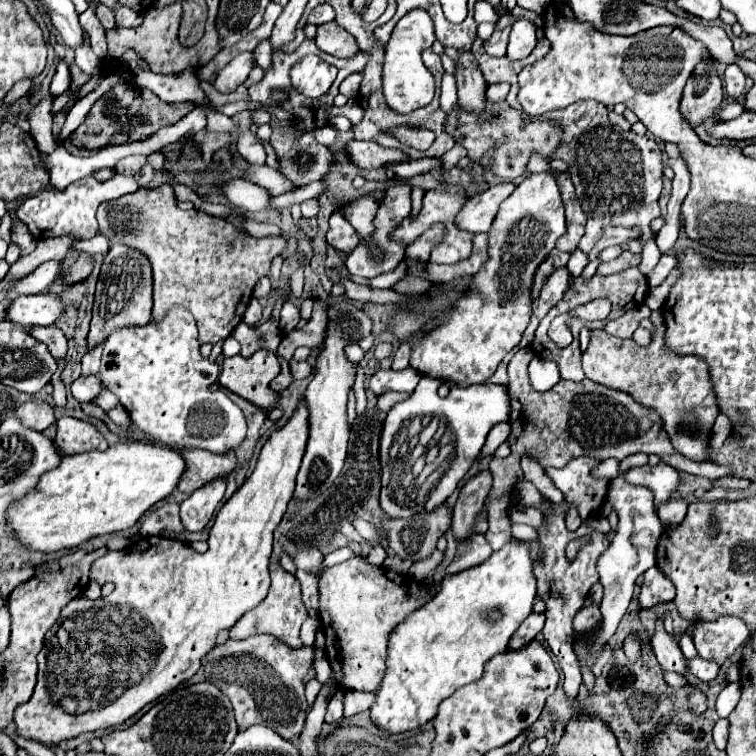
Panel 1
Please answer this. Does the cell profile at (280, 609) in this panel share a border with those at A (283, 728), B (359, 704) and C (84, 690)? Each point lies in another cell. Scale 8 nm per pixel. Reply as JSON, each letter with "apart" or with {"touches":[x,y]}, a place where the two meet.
{"A":{"touches":[272,637]},"B":"apart","C":{"touches":[261,601]}}

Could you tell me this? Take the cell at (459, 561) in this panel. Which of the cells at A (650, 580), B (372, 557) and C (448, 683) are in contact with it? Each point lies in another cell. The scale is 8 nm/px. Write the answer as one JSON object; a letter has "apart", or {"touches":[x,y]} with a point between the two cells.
{"A":"apart","B":"apart","C":{"touches":[469,568]}}

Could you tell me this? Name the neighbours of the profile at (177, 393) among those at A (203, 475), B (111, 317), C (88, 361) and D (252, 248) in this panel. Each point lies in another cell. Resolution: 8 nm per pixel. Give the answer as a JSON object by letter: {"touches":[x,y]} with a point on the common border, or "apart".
{"A":{"touches":[202,448]},"B":{"touches":[128,325]},"C":{"touches":[100,358]},"D":{"touches":[191,314]}}

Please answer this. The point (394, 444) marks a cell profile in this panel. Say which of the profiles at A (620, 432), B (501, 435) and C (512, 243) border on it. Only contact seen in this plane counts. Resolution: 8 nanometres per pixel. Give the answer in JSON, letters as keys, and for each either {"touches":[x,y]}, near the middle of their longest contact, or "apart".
{"A":{"touches":[510,403]},"B":{"touches":[487,435]},"C":{"touches":[469,385]}}

